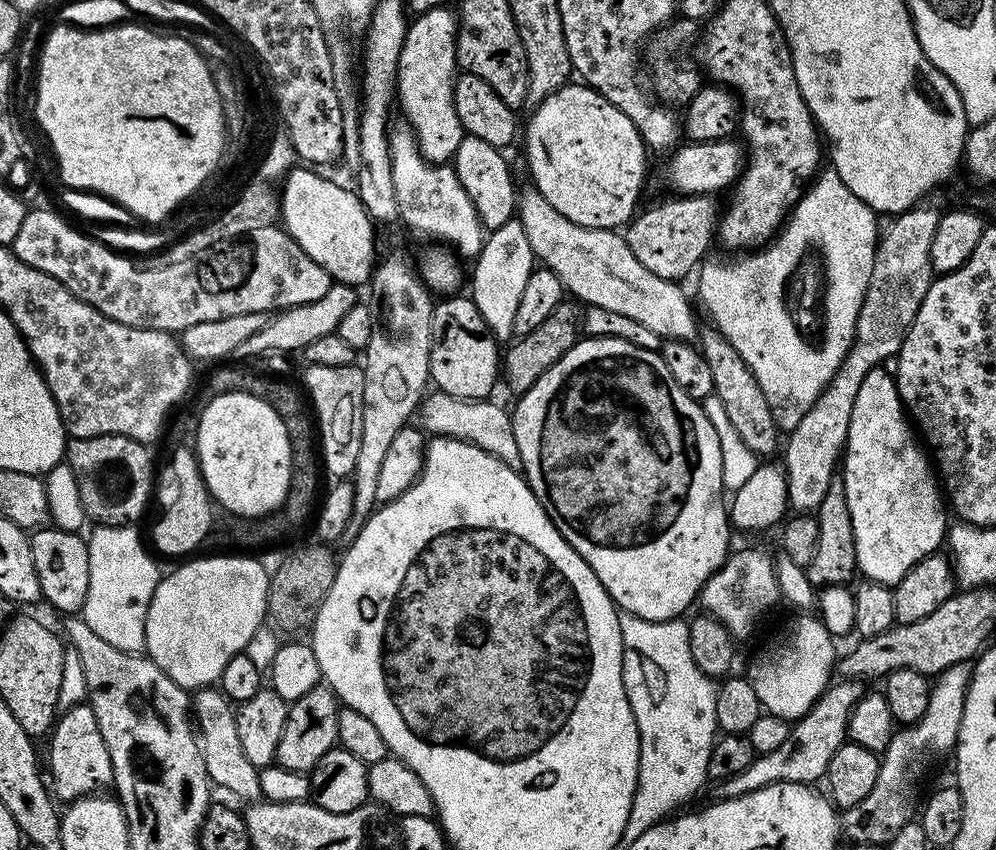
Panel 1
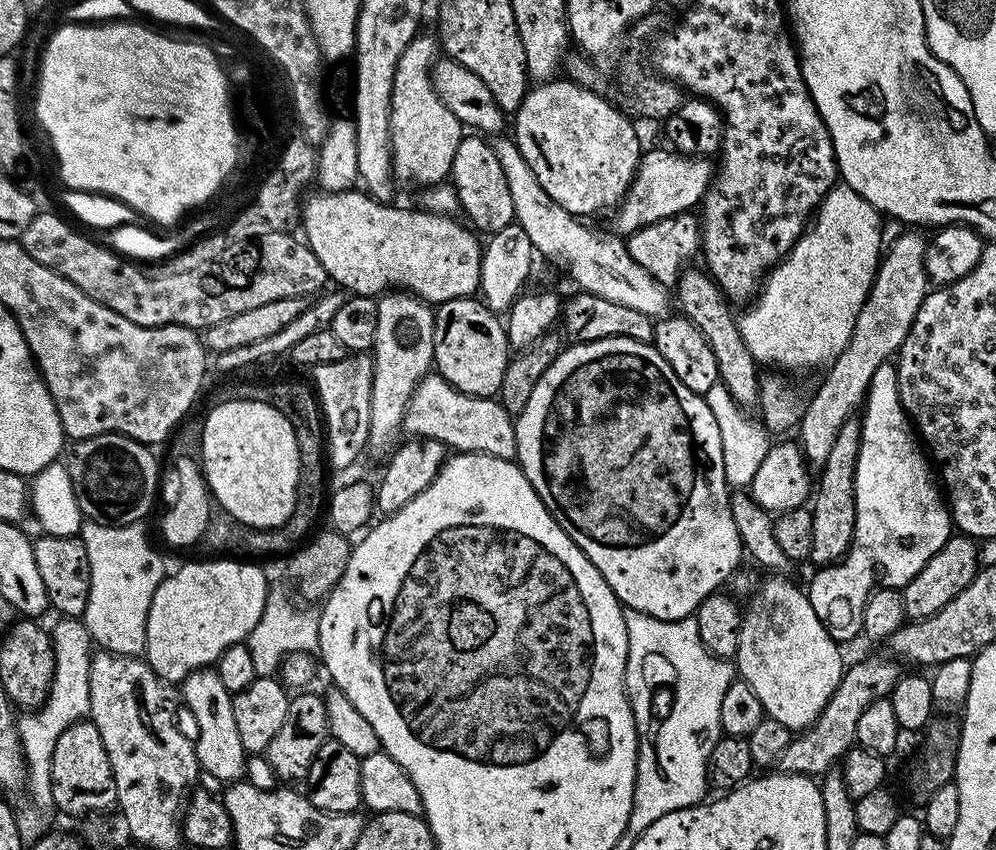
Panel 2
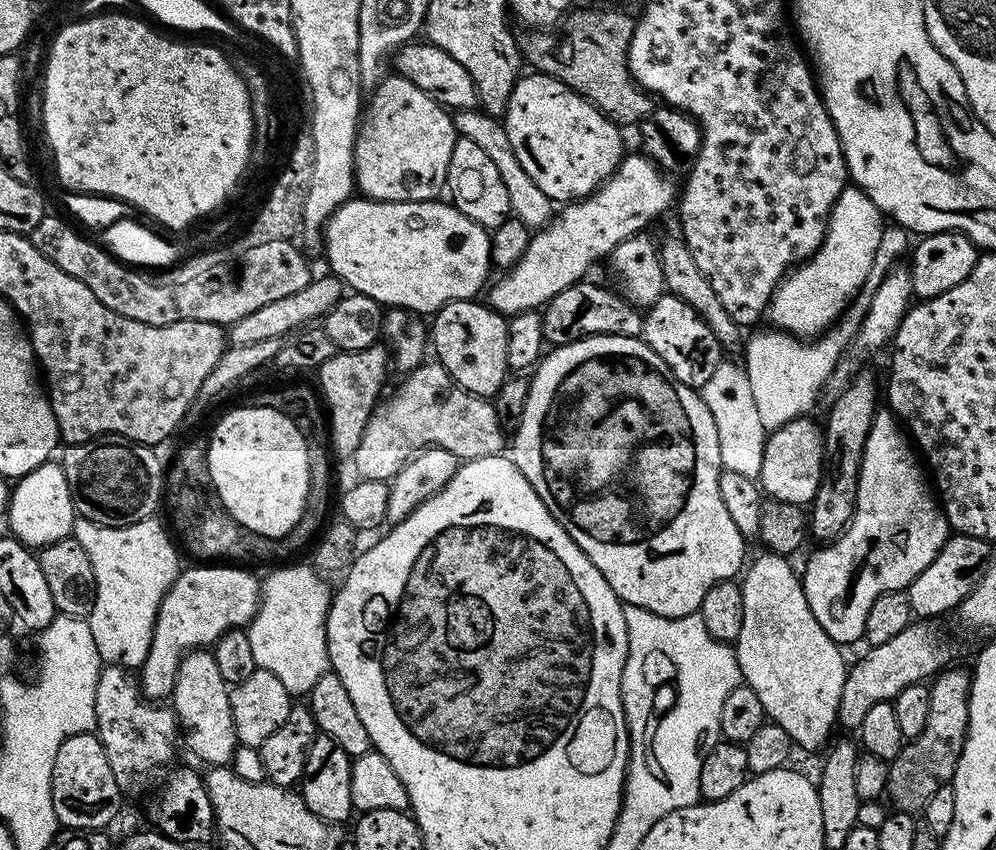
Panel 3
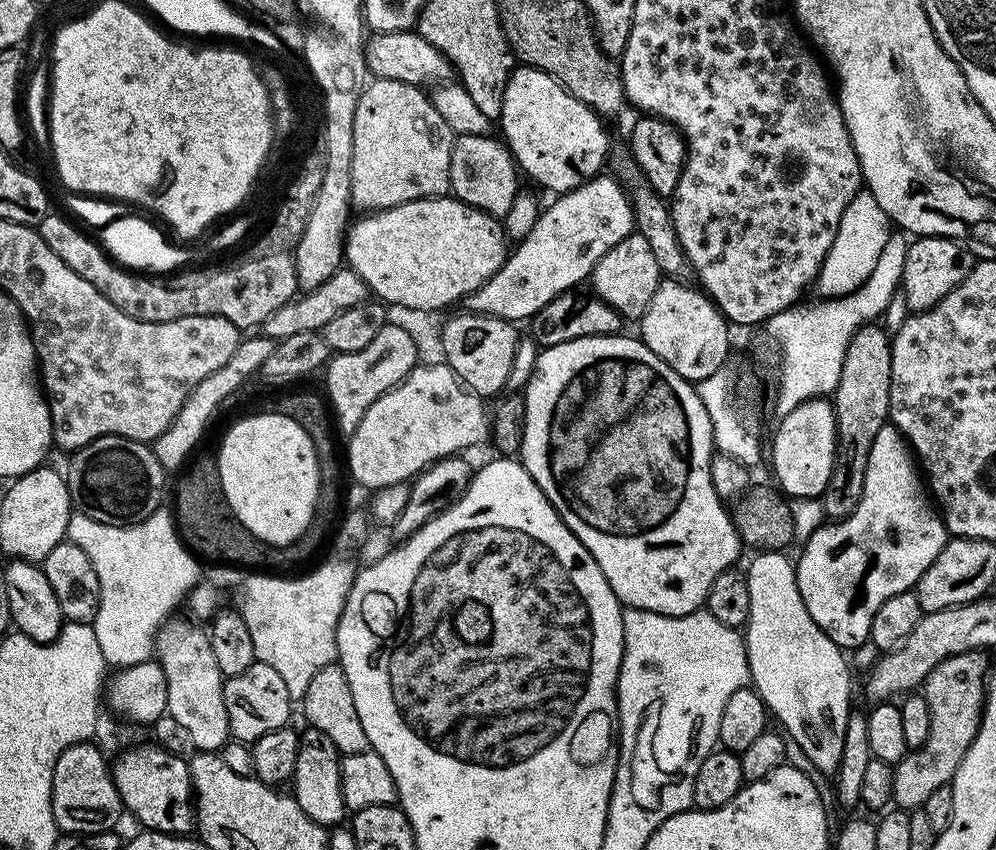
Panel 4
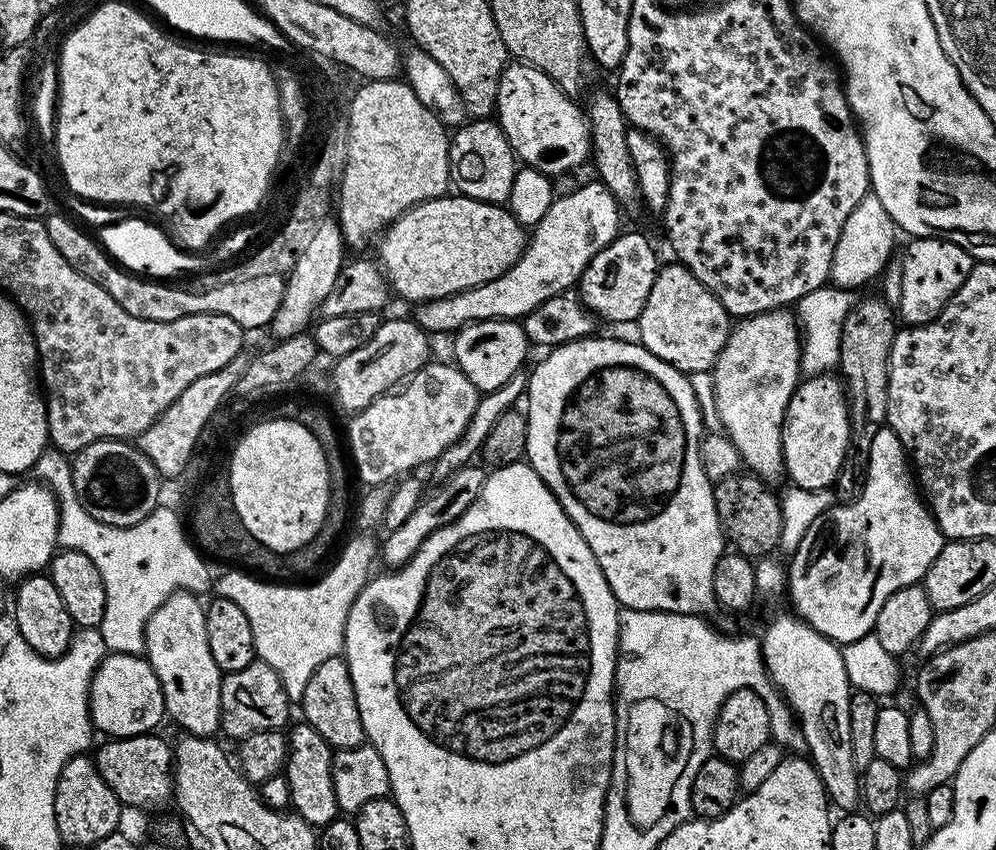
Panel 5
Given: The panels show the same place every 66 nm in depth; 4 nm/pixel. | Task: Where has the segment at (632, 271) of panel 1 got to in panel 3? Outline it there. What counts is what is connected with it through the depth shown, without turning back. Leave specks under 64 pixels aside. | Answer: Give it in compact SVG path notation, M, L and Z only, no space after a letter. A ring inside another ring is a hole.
M476 108L455 111L453 120L457 135L477 143L497 167L498 174L501 175L502 182L506 185L506 192L510 195L511 213L532 230L545 227L554 215L554 202L548 195L543 194L542 190L538 189L537 184L530 178L526 170L522 170L521 162L514 154L514 148L510 143L509 135L505 132L503 123L497 117Z

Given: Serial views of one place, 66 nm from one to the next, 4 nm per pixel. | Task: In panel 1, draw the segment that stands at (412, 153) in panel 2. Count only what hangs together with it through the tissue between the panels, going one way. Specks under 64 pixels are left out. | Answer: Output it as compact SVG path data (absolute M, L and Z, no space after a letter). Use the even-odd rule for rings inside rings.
M447 6L431 8L419 13L409 23L408 33L402 42L402 54L398 58L396 67L396 96L398 97L398 108L404 111L403 119L412 129L420 146L422 153L431 164L448 164L455 157L458 146L465 138L464 127L458 118L458 110L454 102L454 90L456 89L456 78L458 65L456 62L456 29L458 27L458 16Z

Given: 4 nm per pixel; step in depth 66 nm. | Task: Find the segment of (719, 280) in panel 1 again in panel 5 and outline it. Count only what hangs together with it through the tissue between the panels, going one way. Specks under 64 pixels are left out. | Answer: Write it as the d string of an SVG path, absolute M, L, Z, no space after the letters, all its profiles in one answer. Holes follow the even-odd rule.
M866 195L846 218L846 226L842 226L842 234L838 238L838 246L834 250L831 283L839 288L859 290L863 284L868 284L881 271L888 267L888 261L893 259L896 248L898 229L895 222L886 214L886 206L878 202L874 195Z

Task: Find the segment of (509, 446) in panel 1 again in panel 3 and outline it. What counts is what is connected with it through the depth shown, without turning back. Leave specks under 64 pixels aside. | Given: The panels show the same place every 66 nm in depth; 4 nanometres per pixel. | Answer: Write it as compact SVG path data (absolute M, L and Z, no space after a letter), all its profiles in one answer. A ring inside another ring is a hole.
M430 360L421 364L412 369L404 380L398 392L386 404L381 403L367 422L362 441L352 457L361 479L391 481L417 453L429 447L448 449L461 461L501 455L505 451L508 438L504 436L506 434L497 418L495 405L489 399L471 395L458 387L439 361Z

